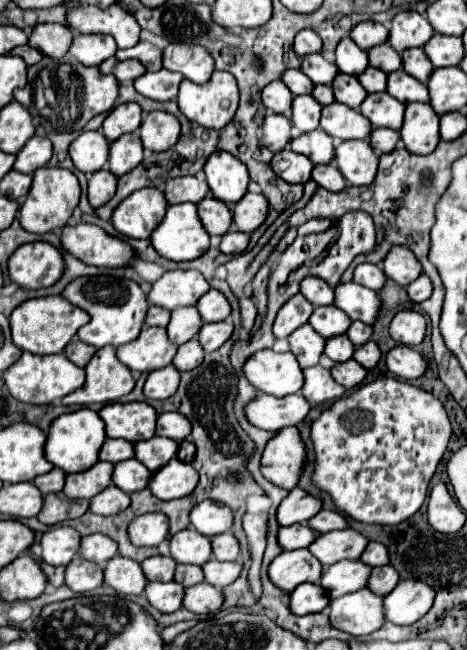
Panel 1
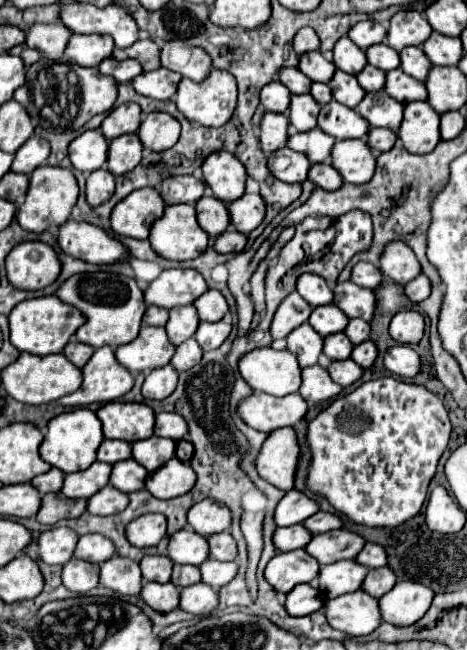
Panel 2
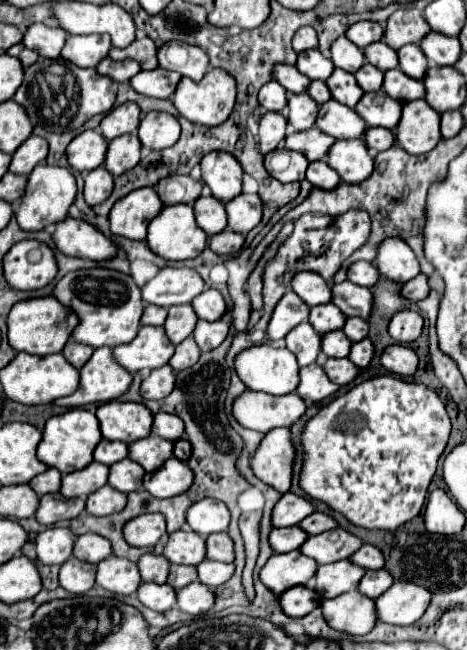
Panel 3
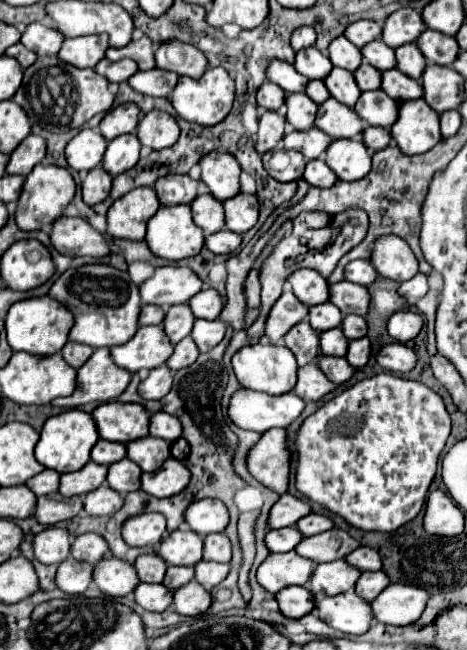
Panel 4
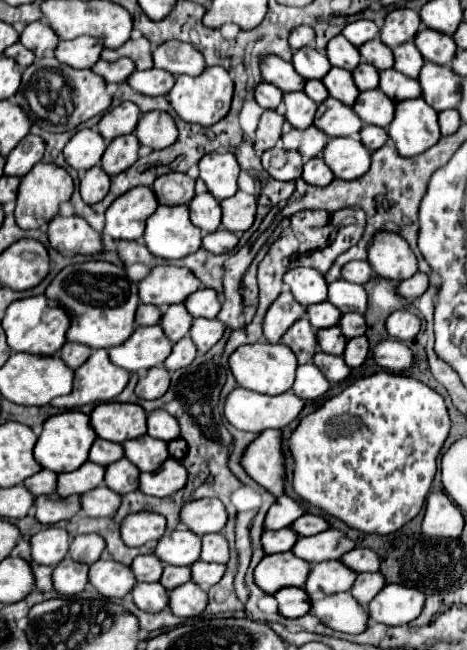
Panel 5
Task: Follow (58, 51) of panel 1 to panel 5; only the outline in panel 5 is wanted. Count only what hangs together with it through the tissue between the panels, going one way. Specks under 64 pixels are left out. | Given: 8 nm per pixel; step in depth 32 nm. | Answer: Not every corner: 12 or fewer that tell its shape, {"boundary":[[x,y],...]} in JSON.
{"boundary":[[32,22],[20,42],[42,58],[60,38],[48,24]]}

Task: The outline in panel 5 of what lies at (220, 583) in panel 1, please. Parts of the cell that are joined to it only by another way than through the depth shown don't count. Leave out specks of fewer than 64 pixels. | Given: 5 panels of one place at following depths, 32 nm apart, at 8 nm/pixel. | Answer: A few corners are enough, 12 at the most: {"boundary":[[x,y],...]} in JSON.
{"boundary":[[192,564],[192,580],[210,590],[222,580],[226,564]]}

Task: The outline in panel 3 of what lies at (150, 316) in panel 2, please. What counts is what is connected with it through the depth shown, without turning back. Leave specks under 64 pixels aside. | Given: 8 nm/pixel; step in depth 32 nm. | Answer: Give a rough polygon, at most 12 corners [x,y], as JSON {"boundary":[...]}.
{"boundary":[[146,306],[142,324],[162,326],[168,310],[160,306]]}

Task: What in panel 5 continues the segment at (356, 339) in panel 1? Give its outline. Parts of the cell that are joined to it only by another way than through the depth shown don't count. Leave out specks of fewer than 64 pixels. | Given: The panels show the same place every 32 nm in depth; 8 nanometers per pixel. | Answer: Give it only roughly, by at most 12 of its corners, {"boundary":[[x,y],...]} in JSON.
{"boundary":[[344,314],[340,328],[346,338],[366,334],[364,316]]}

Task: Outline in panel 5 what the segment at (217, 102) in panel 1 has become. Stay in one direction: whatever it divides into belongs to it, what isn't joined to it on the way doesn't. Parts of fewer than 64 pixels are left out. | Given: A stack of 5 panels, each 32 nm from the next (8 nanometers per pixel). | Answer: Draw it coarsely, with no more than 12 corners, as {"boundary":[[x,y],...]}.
{"boundary":[[222,66],[178,76],[166,98],[184,122],[228,114],[234,82]]}

